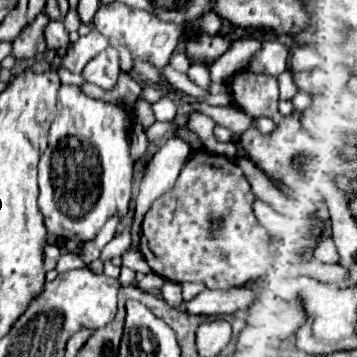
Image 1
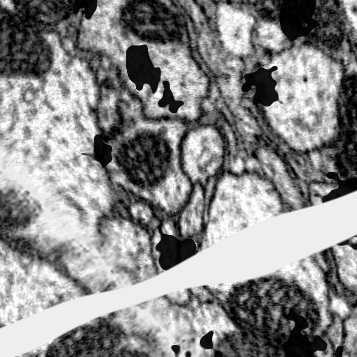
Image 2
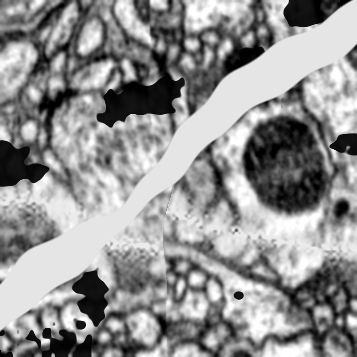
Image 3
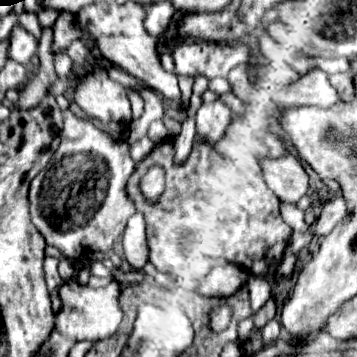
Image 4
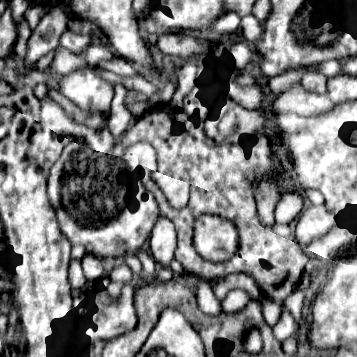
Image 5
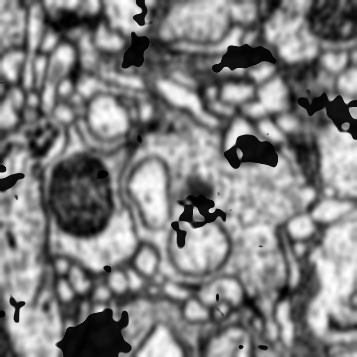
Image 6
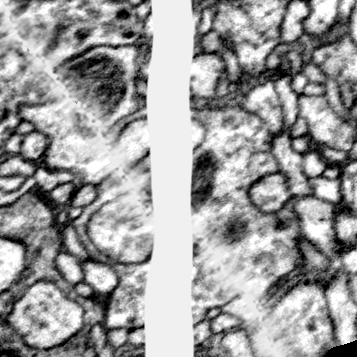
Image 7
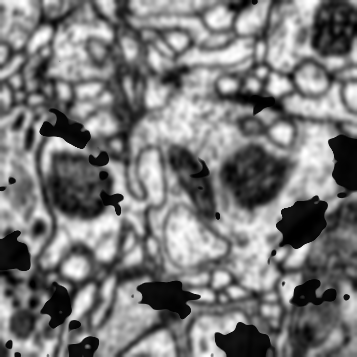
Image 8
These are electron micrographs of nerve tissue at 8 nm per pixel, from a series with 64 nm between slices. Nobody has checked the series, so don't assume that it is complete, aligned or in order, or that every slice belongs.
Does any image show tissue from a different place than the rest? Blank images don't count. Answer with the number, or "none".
2

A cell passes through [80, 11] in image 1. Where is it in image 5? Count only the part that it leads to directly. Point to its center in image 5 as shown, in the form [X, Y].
[46, 39]

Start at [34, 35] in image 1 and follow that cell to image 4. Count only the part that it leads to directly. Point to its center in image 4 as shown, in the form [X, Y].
[14, 74]

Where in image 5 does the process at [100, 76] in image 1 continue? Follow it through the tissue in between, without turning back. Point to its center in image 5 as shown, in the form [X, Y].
[83, 87]

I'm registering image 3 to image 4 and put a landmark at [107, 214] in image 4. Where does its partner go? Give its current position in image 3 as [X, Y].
[236, 136]

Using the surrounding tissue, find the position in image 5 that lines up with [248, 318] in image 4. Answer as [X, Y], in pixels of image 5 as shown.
[263, 335]

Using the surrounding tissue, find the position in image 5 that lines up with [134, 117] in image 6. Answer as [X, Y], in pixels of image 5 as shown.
[114, 104]

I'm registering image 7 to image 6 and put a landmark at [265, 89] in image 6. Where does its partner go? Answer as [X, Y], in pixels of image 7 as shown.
[310, 199]

